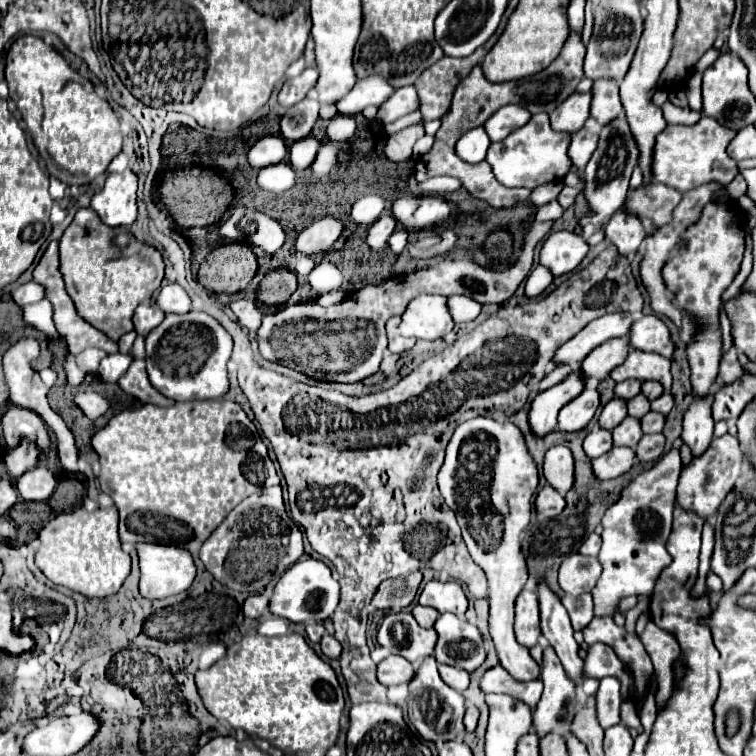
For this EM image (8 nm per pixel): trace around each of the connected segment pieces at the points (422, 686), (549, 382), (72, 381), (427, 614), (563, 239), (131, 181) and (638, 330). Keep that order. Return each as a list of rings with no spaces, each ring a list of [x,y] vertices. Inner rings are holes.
[[[425,658],[421,668],[417,670],[415,674],[415,680],[411,680],[409,684],[409,692],[411,692],[411,698],[409,698],[409,720],[411,724],[417,728],[417,732],[423,736],[423,740],[429,740],[429,742],[445,742],[445,740],[455,740],[463,734],[463,696],[459,692],[455,692],[453,688],[449,688],[439,672],[437,672],[437,662],[435,658]],[[441,704],[445,704],[453,714],[451,716],[451,722],[447,722],[447,726],[441,724]]]
[[[557,364],[557,366],[539,382],[539,390],[543,392],[543,390],[559,384],[559,380],[563,380],[563,376],[567,376],[567,372],[571,372],[571,366],[567,366],[567,364]]]
[[[69,353],[64,363],[64,369],[67,375],[67,382],[69,386],[79,386],[85,380],[86,373],[83,372],[76,364],[75,357]]]
[[[419,604],[413,608],[411,614],[413,614],[415,620],[419,622],[419,626],[423,626],[423,628],[433,628],[433,624],[435,624],[435,620],[437,620],[437,616],[439,616],[439,612],[435,612],[435,608],[419,606]]]
[[[561,230],[561,232],[553,232],[545,240],[539,260],[541,260],[541,266],[549,268],[553,278],[559,278],[563,274],[573,272],[587,256],[587,250],[589,246],[581,236]]]
[[[131,170],[109,174],[91,208],[107,226],[131,226],[137,218],[137,176]]]
[[[655,314],[643,316],[641,320],[633,322],[629,338],[633,348],[645,350],[645,352],[659,352],[661,356],[667,356],[667,358],[671,358],[675,352],[675,344],[671,342],[669,328]]]

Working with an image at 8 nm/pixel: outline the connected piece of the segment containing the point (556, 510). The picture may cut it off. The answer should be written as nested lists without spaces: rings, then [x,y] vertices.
[[[545,486],[539,494],[537,494],[537,500],[535,500],[535,508],[537,508],[537,514],[541,518],[555,518],[563,512],[565,508],[565,498],[553,488],[553,486]]]

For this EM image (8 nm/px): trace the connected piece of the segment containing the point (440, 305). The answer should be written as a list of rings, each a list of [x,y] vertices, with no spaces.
[[[421,294],[407,304],[401,318],[405,336],[413,336],[417,340],[437,340],[453,330],[445,296]]]

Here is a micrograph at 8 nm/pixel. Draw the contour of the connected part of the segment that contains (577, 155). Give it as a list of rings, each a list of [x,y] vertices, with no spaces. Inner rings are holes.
[[[581,128],[579,132],[573,134],[571,138],[571,146],[569,146],[569,156],[573,160],[573,164],[579,168],[579,176],[583,178],[583,168],[589,162],[591,154],[595,152],[595,146],[599,142],[599,134],[589,132],[587,128]]]

